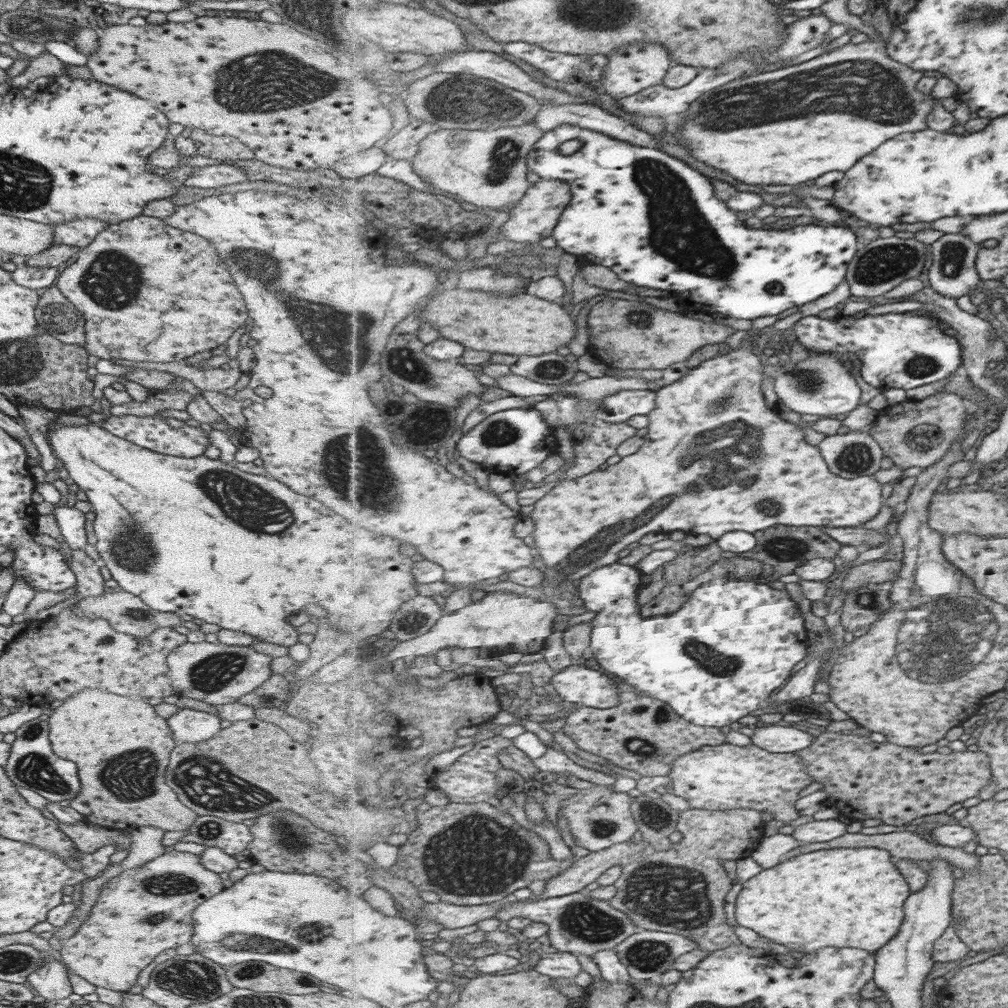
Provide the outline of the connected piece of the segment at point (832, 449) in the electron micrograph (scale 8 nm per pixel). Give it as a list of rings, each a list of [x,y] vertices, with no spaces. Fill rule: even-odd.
[[[849,431],[826,436],[819,447],[829,468],[844,479],[869,476],[881,470],[883,448],[869,433]]]

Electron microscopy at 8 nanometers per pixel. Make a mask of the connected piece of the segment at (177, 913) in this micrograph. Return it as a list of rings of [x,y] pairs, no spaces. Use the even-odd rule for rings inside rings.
[[[174,850],[161,854],[137,868],[121,870],[99,890],[88,918],[78,926],[73,936],[62,941],[61,949],[56,954],[69,972],[80,976],[93,987],[126,993],[130,987],[135,986],[137,974],[159,952],[189,942],[192,934],[192,910],[223,889],[221,881],[217,873],[207,870],[199,862],[199,856]]]

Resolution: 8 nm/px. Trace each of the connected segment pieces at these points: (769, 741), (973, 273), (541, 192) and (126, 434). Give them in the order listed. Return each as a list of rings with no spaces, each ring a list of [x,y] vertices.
[[[784,723],[754,726],[751,739],[752,743],[759,748],[783,754],[807,749],[811,742],[815,741],[815,737],[809,732],[803,732],[799,728]]]
[[[945,234],[932,245],[932,265],[928,268],[928,280],[930,288],[943,294],[947,298],[961,298],[971,295],[973,290],[978,291],[982,285],[976,261],[980,246],[963,234]]]
[[[541,178],[529,187],[525,196],[509,211],[509,218],[501,227],[505,240],[515,243],[540,243],[545,238],[553,237],[553,232],[571,201],[572,190],[566,182]]]
[[[110,414],[102,421],[102,427],[113,436],[132,442],[135,446],[167,456],[195,458],[203,455],[208,445],[208,438],[204,430],[201,430],[201,426],[188,426],[185,421],[172,417],[158,415],[146,417],[133,415],[113,416]]]

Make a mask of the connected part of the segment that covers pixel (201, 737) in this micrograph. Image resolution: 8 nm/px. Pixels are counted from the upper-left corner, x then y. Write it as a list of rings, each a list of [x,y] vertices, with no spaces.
[[[186,703],[177,706],[177,712],[166,722],[173,738],[179,742],[203,742],[215,737],[220,730],[220,719],[216,715],[192,710]]]

